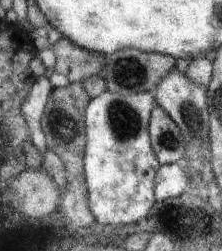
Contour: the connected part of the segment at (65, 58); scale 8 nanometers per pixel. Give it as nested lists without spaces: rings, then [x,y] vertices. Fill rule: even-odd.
[[[64,36],[52,48],[55,53],[54,70],[63,72],[70,82],[83,82],[98,76],[106,63],[103,53],[90,53]]]

